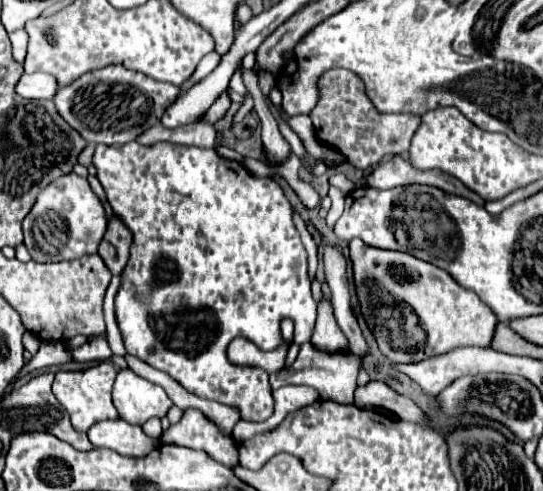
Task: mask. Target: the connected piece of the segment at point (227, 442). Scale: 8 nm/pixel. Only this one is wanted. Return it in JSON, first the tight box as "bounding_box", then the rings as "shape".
{"bounding_box":[159,409,239,467],"shape":[[[185,409],[179,423],[173,423],[163,431],[159,443],[181,445],[189,449],[203,449],[213,459],[227,467],[239,465],[237,441],[231,435],[225,435],[219,425],[205,417],[199,409]]]}

